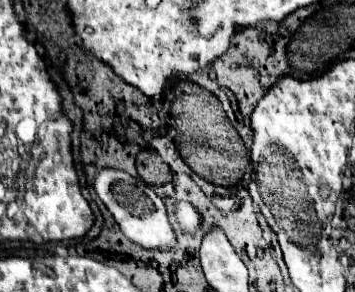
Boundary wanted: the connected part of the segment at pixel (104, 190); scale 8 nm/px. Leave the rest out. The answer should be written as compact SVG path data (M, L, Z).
M106 167L96 173L94 191L102 199L106 209L114 215L122 233L130 241L134 241L146 249L172 249L176 245L176 239L174 239L172 227L168 223L168 215L166 215L162 199L142 179L132 177L126 171Z

